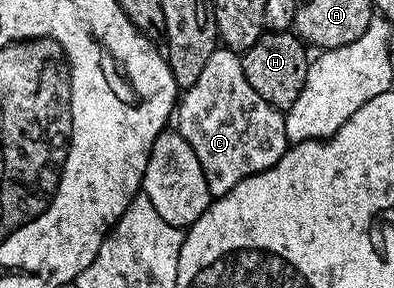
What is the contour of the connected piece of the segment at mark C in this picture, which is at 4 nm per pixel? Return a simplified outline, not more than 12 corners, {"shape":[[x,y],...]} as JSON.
{"shape":[[219,46],[176,108],[211,197],[286,153],[285,115]]}

